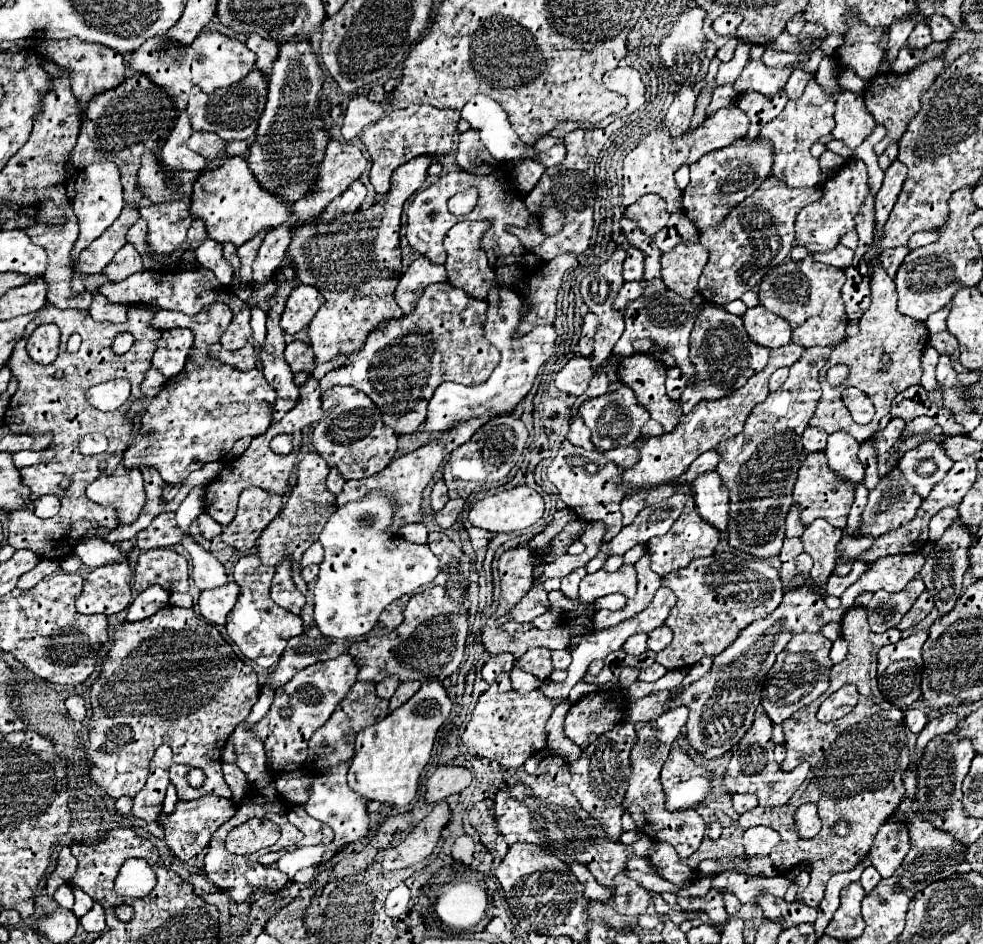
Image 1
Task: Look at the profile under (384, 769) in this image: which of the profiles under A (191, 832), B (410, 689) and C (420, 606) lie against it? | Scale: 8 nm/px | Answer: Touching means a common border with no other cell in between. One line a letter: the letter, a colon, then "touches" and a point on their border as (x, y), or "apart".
A: apart
B: touches (408, 699)
C: touches (432, 680)

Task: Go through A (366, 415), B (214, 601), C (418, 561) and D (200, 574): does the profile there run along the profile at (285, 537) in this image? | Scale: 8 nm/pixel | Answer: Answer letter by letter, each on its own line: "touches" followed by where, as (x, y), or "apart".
A: touches (321, 456)
B: apart
C: touches (325, 523)
D: apart

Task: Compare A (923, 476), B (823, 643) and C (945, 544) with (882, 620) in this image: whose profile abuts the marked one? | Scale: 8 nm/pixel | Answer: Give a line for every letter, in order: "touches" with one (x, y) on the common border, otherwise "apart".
A: apart
B: apart
C: touches (923, 581)

